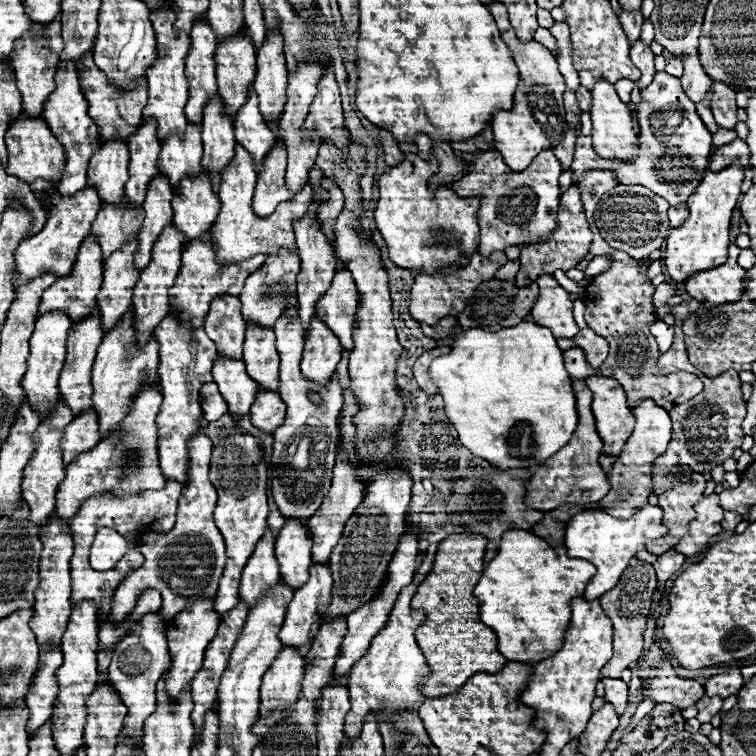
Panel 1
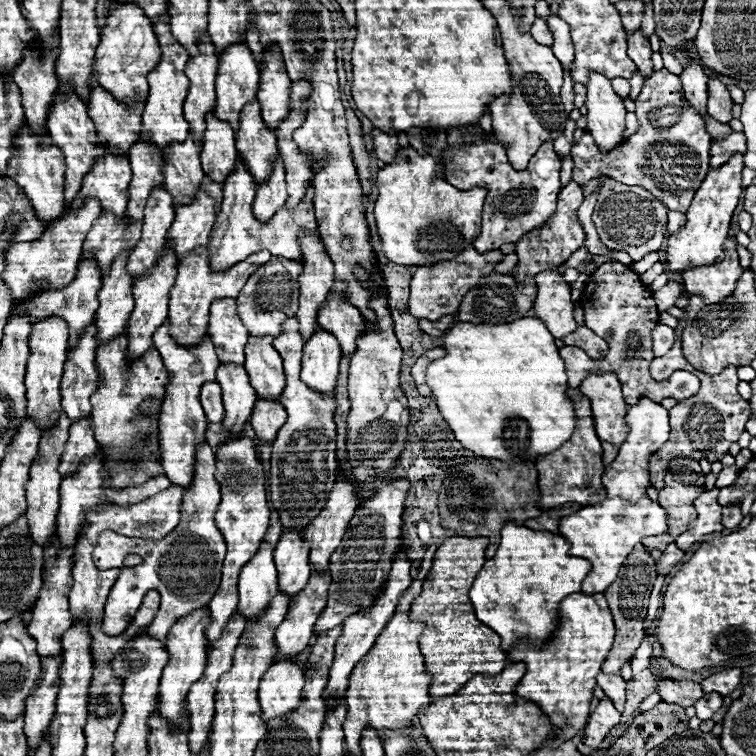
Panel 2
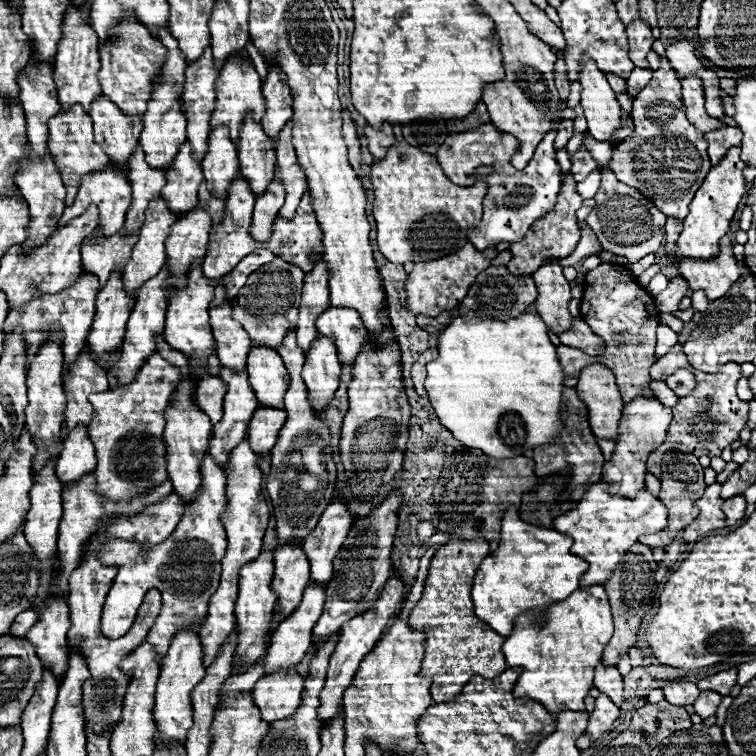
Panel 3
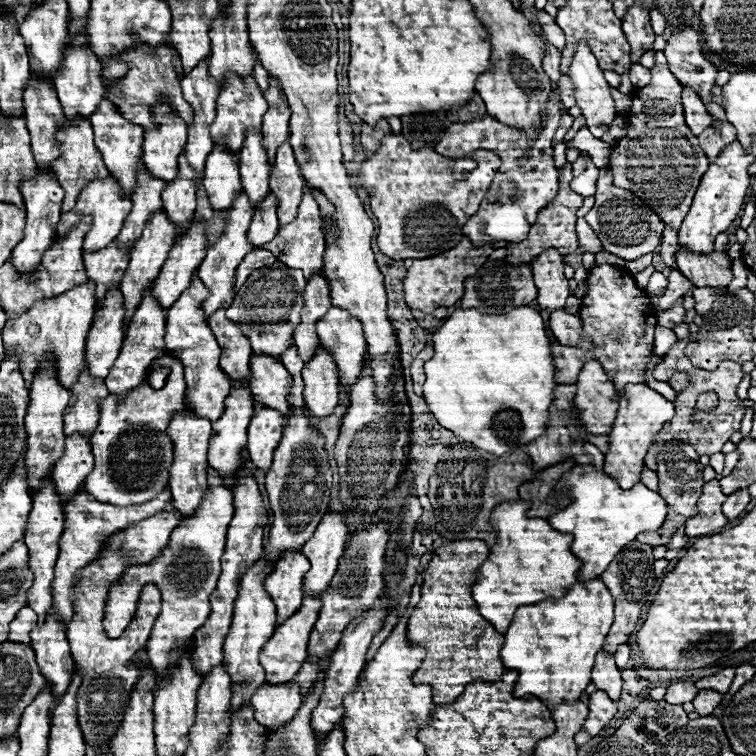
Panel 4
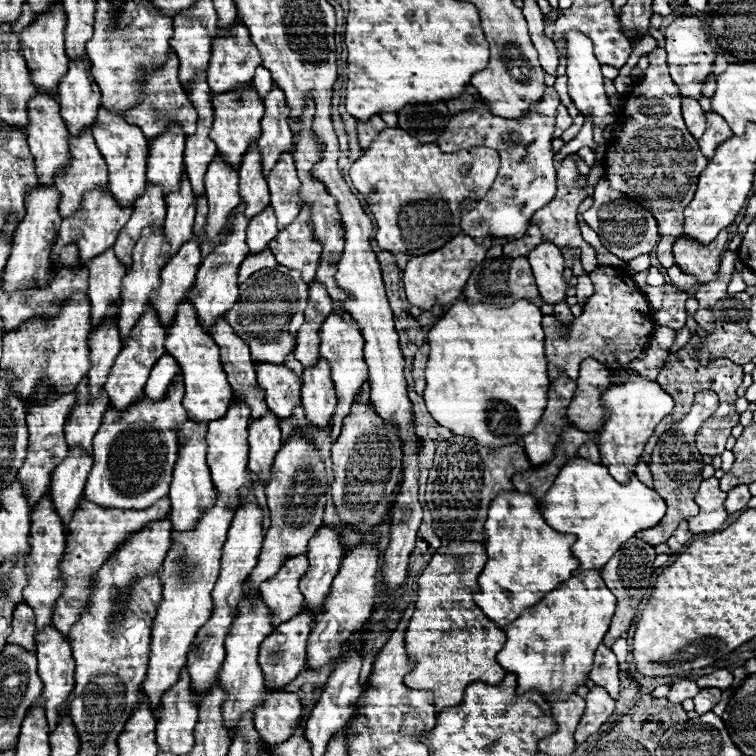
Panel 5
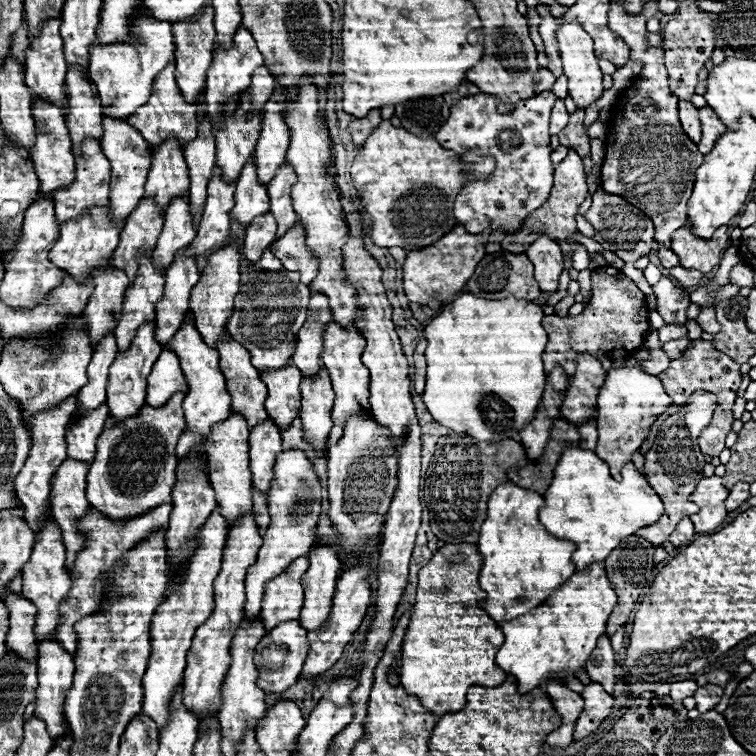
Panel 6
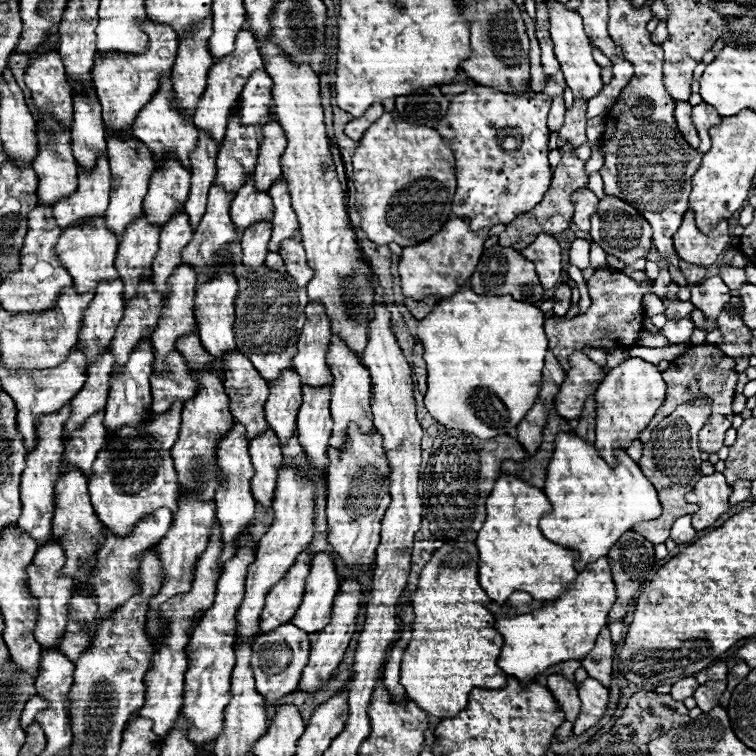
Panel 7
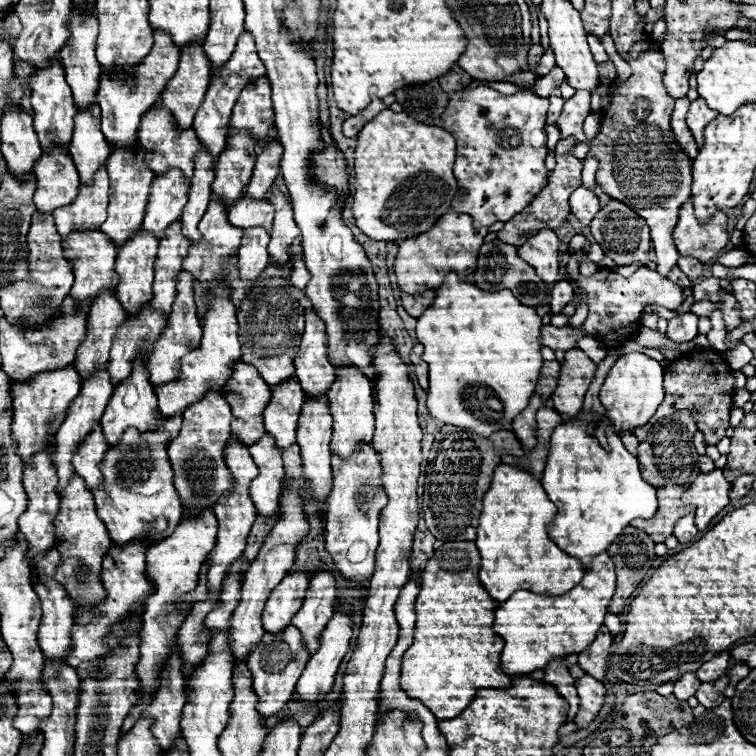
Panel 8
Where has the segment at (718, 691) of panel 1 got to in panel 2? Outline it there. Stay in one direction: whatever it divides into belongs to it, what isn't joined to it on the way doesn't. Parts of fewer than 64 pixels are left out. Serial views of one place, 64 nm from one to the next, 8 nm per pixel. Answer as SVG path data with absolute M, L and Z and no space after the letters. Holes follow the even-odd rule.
M730 668L724 672L712 674L700 682L704 692L718 692L722 696L730 696L738 684L740 684L740 668Z

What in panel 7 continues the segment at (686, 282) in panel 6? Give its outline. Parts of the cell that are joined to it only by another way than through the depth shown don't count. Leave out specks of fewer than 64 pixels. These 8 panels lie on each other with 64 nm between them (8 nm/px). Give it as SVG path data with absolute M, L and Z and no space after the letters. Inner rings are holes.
M680 260L680 270L684 272L684 277L688 284L701 282L706 274L705 268L688 264L688 262L684 262L684 260Z

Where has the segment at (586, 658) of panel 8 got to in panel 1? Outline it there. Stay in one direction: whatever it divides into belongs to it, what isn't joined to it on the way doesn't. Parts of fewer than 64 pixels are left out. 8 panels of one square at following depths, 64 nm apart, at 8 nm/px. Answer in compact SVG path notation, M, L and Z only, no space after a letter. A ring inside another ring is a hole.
M602 678L604 688L606 688L606 696L604 700L614 704L616 712L622 714L626 708L626 700L628 700L628 684L620 678Z

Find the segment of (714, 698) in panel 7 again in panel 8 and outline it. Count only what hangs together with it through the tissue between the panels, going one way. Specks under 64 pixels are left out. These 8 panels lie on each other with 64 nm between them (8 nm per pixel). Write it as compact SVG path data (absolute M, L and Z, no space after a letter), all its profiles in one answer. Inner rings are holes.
M722 676L718 678L716 682L704 682L698 692L696 692L696 698L702 706L706 708L716 708L722 704L724 700L724 688L728 686L728 676Z

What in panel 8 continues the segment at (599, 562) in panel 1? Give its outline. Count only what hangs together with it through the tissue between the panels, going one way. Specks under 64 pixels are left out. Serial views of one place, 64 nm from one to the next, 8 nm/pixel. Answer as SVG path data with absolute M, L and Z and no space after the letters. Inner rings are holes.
M594 410L588 412L580 412L576 416L572 416L568 422L562 422L554 428L552 436L550 436L550 452L548 452L548 460L546 460L546 468L542 472L542 484L546 494L550 496L550 500L556 504L558 508L558 516L550 526L550 538L568 554L572 556L598 556L600 552L604 552L612 540L616 540L616 536L620 536L620 532L636 518L652 518L656 514L656 488L650 486L648 482L642 480L640 476L640 468L638 468L638 460L636 456L632 456L620 436L614 432L612 424L606 424L606 438L610 444L610 452L606 452L600 442L596 440L594 434L588 434L588 426L600 426L606 418L602 414L596 414Z

